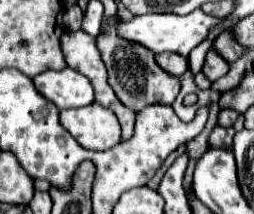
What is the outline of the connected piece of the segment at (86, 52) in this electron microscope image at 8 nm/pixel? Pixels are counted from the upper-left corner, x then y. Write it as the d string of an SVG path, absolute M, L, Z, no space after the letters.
M65 31L61 35L61 51L65 55L65 61L71 69L85 75L95 91L95 103L109 107L121 125L121 141L127 141L133 135L135 125L135 113L127 111L113 93L113 89L107 83L107 71L103 67L101 55L95 45L95 37L87 35L85 31Z

